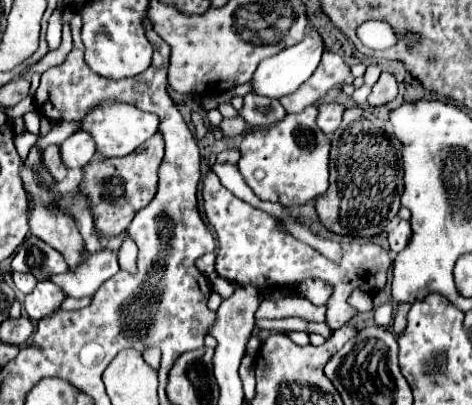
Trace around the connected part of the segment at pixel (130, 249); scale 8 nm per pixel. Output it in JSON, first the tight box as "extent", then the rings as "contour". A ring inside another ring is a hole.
{"extent":[119,237,137,273],"contour":[[[127,237],[119,249],[119,265],[121,269],[127,269],[135,273],[135,259],[137,259],[137,245],[131,237]]]}

